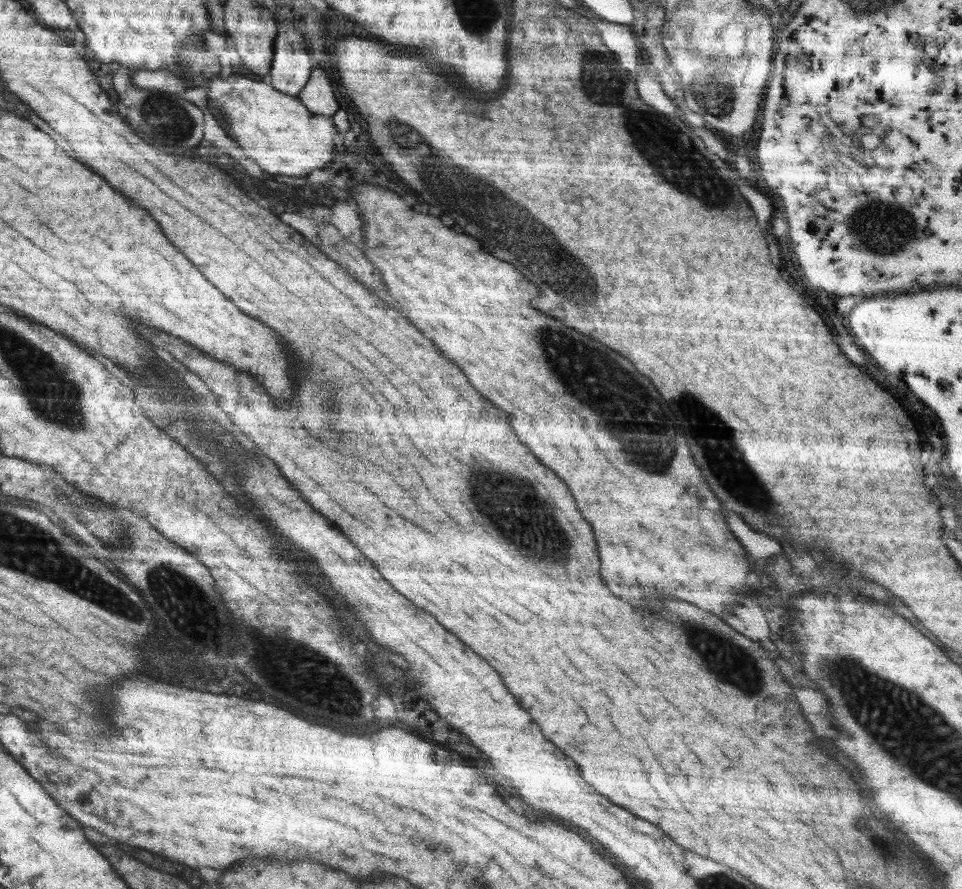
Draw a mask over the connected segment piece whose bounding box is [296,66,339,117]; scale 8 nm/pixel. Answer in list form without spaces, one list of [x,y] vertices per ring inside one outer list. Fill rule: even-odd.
[[[314,67],[308,82],[296,96],[310,112],[332,117],[338,112],[338,103],[330,88],[330,80],[324,70]]]

